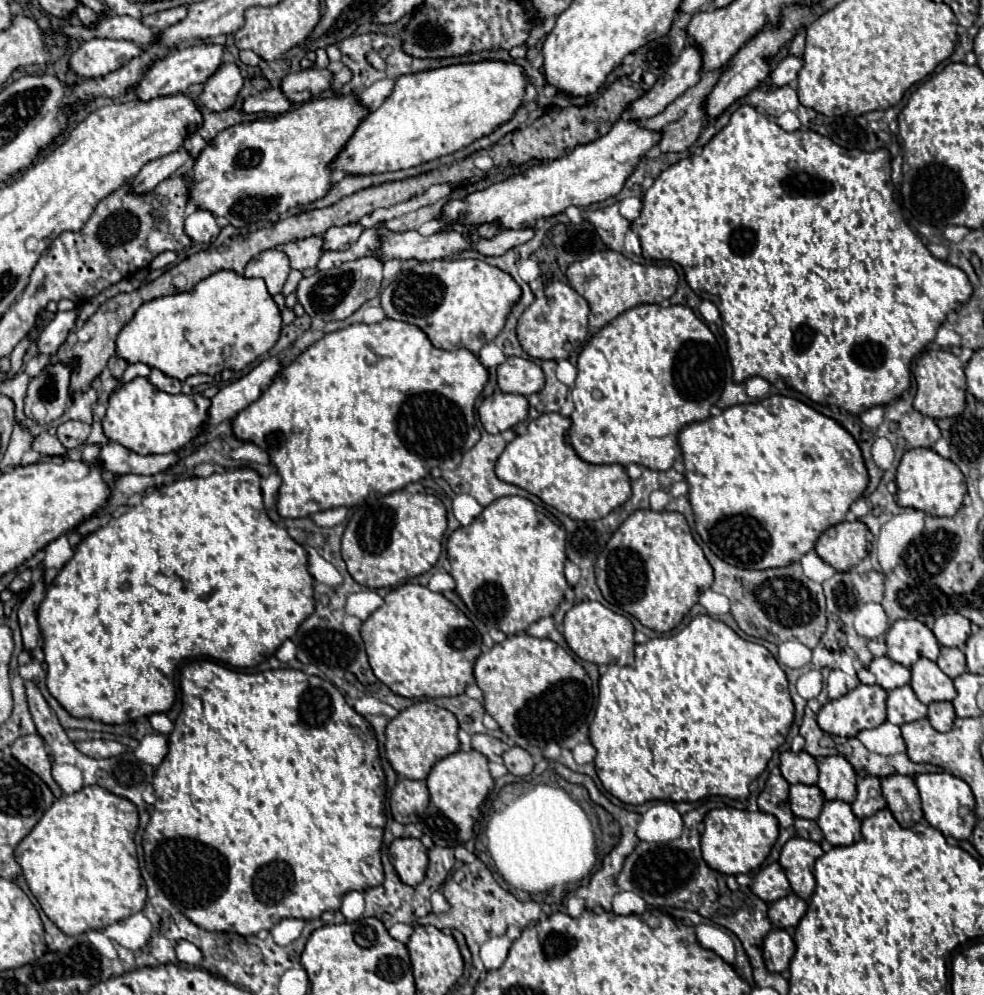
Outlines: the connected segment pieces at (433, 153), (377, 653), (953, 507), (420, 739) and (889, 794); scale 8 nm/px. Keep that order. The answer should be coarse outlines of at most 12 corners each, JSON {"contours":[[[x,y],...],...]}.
{"contours":[[[495,59],[401,75],[331,167],[409,169],[511,121]],[[403,583],[363,623],[395,695],[475,683],[481,635],[429,587]],[[909,449],[897,467],[897,505],[935,517],[967,493],[955,463]],[[427,701],[389,721],[385,757],[423,781],[459,751],[451,711]],[[913,777],[881,781],[887,809],[901,827],[923,819]]]}

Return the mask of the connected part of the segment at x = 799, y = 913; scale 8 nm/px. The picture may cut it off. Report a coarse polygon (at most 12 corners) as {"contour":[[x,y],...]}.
{"contour":[[795,893],[769,905],[769,921],[777,929],[795,927],[807,903]]}

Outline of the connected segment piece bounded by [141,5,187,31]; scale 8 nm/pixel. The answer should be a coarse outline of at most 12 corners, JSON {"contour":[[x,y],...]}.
{"contour":[[185,5],[147,15],[141,21],[155,29],[183,21]]}

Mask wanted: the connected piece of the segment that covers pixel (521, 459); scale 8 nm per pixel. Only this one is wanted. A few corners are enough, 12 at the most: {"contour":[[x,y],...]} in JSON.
{"contour":[[539,415],[495,463],[501,481],[571,519],[631,497],[621,465],[591,465],[571,419]]}

